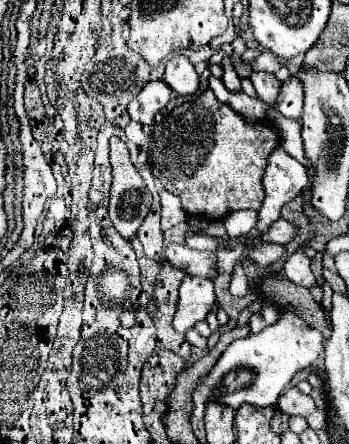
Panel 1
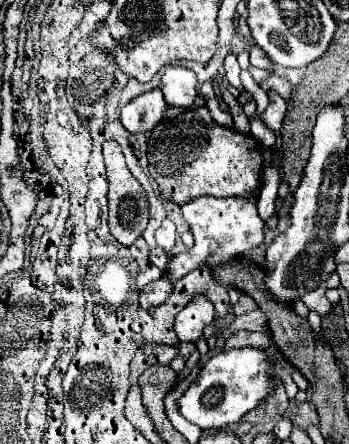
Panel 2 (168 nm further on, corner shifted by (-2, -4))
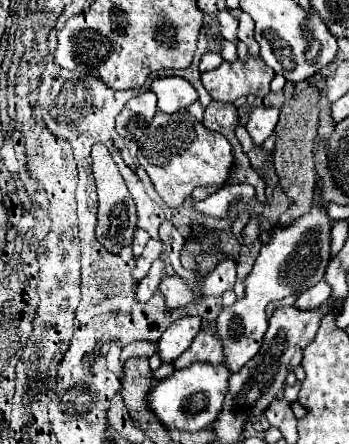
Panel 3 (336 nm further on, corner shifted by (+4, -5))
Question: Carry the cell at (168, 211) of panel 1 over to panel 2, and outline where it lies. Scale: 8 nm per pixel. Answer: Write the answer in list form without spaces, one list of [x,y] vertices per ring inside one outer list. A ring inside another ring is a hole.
[[[166,219],[166,221],[162,223],[162,227],[156,231],[156,241],[158,241],[158,245],[170,255],[174,243],[176,243],[176,227],[174,227],[174,223],[172,223],[170,219]]]

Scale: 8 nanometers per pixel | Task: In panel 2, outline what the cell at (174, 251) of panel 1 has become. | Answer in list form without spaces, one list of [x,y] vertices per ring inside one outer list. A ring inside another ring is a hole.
[[[154,247],[150,253],[148,253],[148,259],[150,259],[150,263],[154,263],[158,269],[164,269],[166,267],[166,263],[168,263],[168,255],[166,253],[162,253],[162,249],[158,249],[158,247]]]

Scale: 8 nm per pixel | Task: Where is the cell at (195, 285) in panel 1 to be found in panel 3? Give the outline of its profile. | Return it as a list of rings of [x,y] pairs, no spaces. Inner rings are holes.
[[[182,316],[176,322],[172,322],[158,340],[158,354],[162,362],[172,362],[184,350],[188,350],[194,336],[200,332],[200,324],[202,324],[200,316]]]

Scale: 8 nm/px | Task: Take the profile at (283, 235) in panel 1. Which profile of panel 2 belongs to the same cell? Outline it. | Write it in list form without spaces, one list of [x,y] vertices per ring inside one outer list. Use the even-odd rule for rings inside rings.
[[[244,193],[230,199],[218,199],[218,197],[198,197],[186,205],[182,205],[184,219],[188,221],[194,237],[194,247],[174,255],[166,265],[166,279],[178,281],[186,273],[194,271],[198,265],[212,269],[214,265],[220,265],[224,261],[234,261],[242,253],[262,245],[264,239],[264,221],[258,215],[256,209],[258,193]]]

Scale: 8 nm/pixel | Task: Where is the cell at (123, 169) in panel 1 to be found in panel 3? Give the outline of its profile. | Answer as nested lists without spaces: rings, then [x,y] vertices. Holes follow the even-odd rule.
[[[104,144],[92,146],[92,172],[98,188],[98,226],[96,226],[96,238],[98,242],[112,254],[118,254],[122,248],[132,244],[132,236],[136,232],[136,204],[126,188],[124,178],[120,176],[120,170],[116,162],[112,160],[108,148]]]

